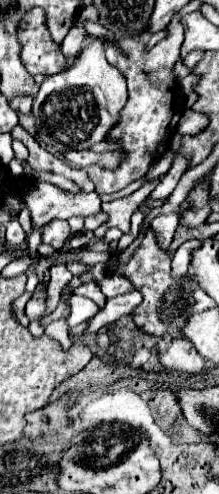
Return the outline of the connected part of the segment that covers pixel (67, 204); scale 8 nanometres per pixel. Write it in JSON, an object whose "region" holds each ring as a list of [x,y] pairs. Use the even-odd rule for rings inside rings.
{"region":[[[33,182],[23,196],[31,214],[33,230],[41,230],[49,220],[67,220],[71,216],[85,216],[85,230],[95,232],[107,216],[101,212],[101,198],[97,192],[73,194],[55,184]]]}

